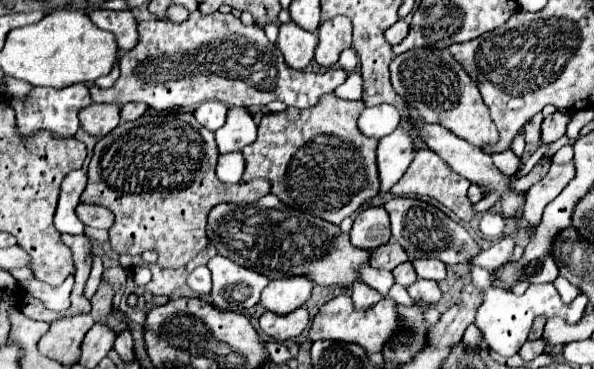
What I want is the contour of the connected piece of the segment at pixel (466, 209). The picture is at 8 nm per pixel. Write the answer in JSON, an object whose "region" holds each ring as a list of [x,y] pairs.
{"region":[[[422,148],[414,154],[414,160],[412,160],[410,168],[406,170],[406,174],[392,188],[392,196],[416,199],[421,196],[436,198],[440,204],[448,206],[448,209],[464,222],[470,222],[477,215],[473,211],[473,204],[466,196],[470,185],[471,182],[468,179],[456,174],[436,152],[432,152],[430,148]]]}

